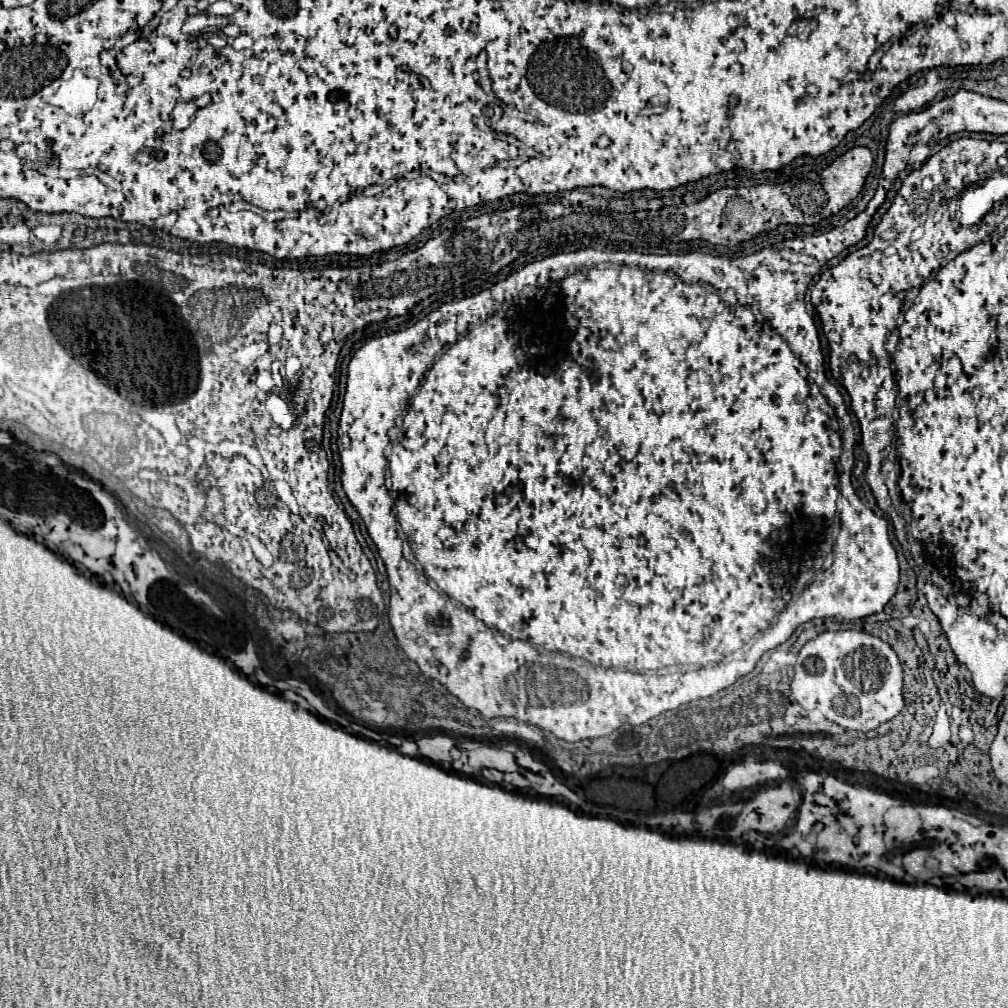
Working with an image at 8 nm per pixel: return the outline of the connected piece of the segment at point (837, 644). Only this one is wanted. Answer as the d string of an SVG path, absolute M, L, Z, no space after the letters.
M825 631L807 641L797 655L791 693L805 709L819 709L825 719L859 733L891 721L905 705L901 663L883 639L863 631Z

